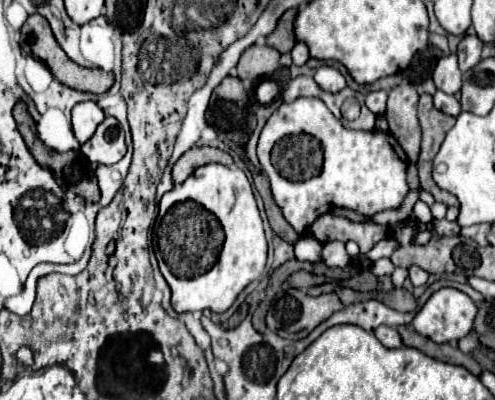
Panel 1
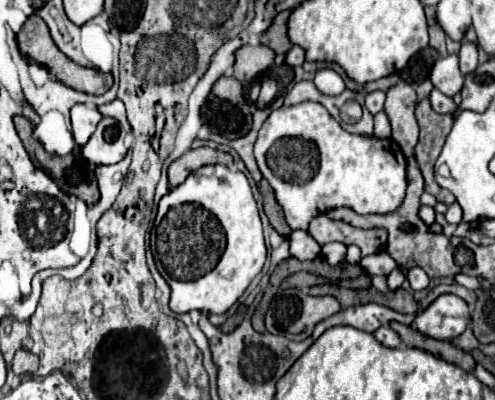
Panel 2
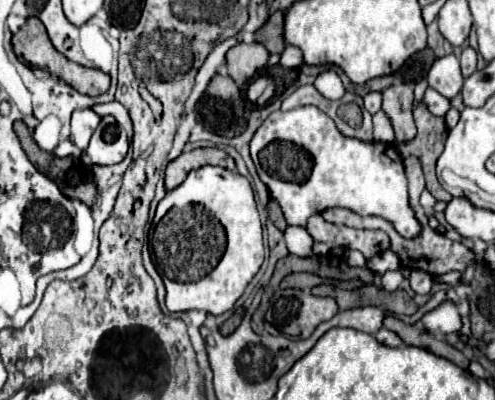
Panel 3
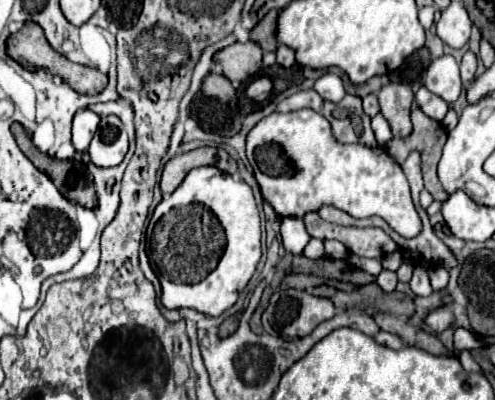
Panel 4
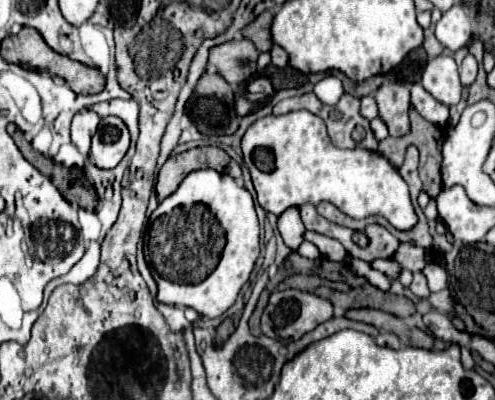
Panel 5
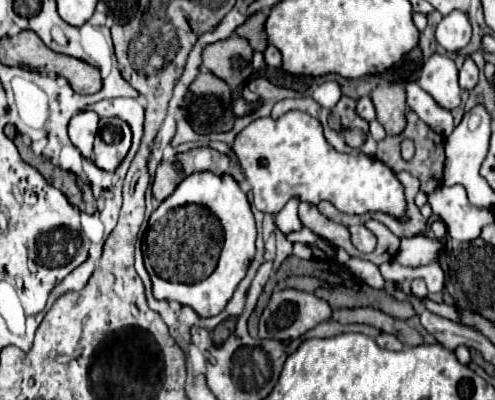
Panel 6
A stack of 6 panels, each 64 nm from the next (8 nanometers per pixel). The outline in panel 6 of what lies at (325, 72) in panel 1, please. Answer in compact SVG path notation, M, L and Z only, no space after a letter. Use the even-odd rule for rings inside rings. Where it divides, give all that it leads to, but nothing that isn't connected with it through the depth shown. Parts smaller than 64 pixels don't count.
M334 80L320 84L320 86L314 90L314 94L312 94L312 98L314 98L320 106L324 106L324 108L334 108L334 106L338 104L340 96L342 96L342 94L340 94L340 86L338 86Z

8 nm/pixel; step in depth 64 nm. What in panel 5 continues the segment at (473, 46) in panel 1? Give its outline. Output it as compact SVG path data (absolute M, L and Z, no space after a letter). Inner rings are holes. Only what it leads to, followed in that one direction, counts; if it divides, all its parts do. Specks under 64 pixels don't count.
M468 54L460 66L460 82L462 86L470 86L474 80L476 80L476 74L478 74L478 64L474 60L472 54Z

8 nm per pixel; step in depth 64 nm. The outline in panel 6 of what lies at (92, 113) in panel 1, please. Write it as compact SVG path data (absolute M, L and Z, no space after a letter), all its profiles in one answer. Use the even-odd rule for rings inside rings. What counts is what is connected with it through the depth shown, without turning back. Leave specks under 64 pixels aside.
M90 110L76 114L68 124L68 136L84 158L92 156L92 142L96 132L98 132L98 116L96 112Z

